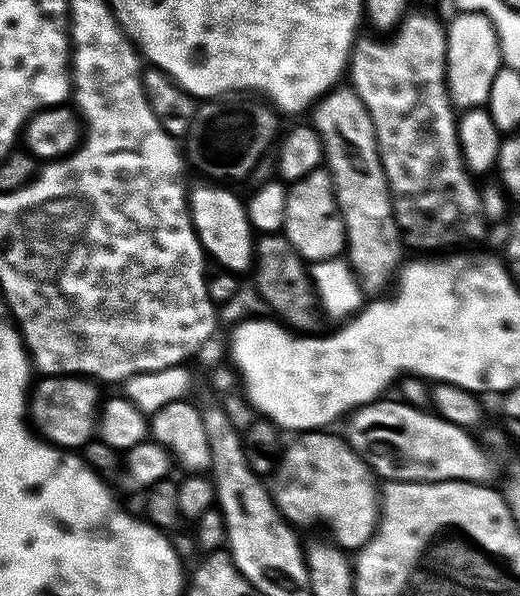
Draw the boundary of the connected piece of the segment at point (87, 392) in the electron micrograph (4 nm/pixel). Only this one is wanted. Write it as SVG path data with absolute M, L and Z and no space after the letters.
M48 375L39 380L28 395L28 419L33 430L59 449L78 449L74 447L82 447L90 438L95 438L100 411L99 388L85 377Z

